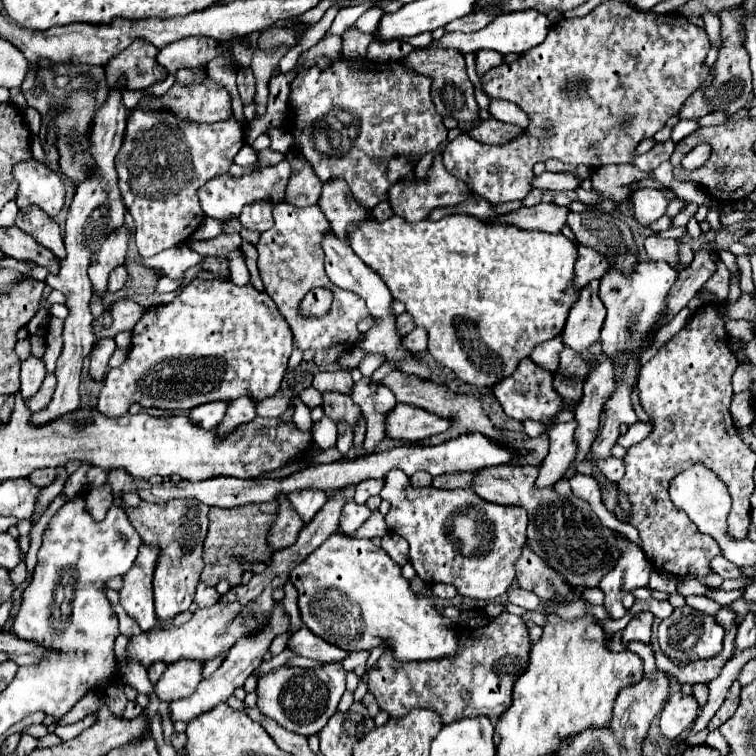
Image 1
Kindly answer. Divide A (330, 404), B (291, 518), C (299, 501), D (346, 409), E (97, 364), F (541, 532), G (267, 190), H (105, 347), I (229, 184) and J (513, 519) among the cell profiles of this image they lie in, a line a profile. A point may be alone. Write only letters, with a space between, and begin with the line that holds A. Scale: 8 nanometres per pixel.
A D
B
C
E H
F
G I
J

